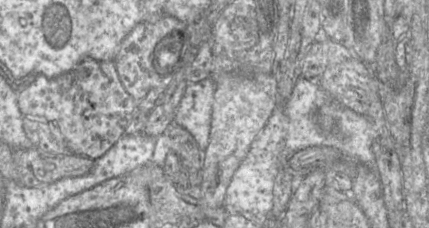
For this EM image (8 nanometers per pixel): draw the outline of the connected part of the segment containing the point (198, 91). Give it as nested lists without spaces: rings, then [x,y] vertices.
[[[212,77],[189,83],[175,111],[174,123],[192,134],[202,152],[210,140],[215,91],[216,82]]]

